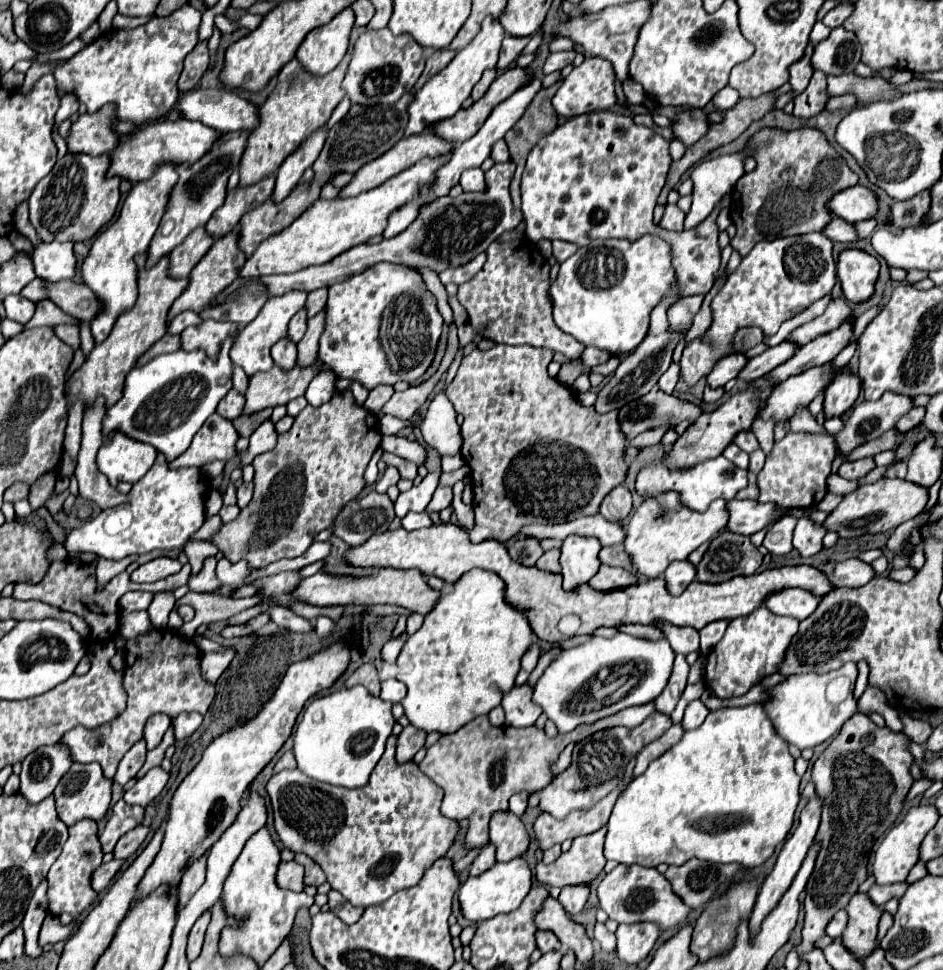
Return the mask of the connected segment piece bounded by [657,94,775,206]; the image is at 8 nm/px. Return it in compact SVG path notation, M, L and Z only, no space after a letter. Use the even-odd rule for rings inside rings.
M763 94L761 98L755 98L755 100L751 100L751 98L741 98L735 108L731 108L731 110L725 112L725 118L723 118L721 124L711 124L707 136L703 136L703 140L699 140L699 144L695 144L695 148L687 148L685 156L683 156L679 162L673 162L673 164L671 164L671 172L669 172L669 176L667 176L667 184L663 186L663 192L659 194L659 202L657 202L657 204L661 204L661 206L667 204L667 194L673 190L673 186L679 182L679 178L683 176L683 172L685 172L687 168L691 168L697 160L701 160L701 158L703 158L705 154L709 154L711 150L715 150L715 148L719 148L719 146L723 146L723 144L729 144L729 142L733 142L735 138L739 138L739 136L749 128L751 122L763 118L769 110L773 110L773 102L775 102L775 98L773 98L771 94Z

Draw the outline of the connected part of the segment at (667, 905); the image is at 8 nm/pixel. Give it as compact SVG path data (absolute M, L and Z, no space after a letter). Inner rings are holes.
M619 864L599 884L597 898L599 898L599 908L603 908L607 916L619 924L621 922L635 924L647 920L647 922L657 922L661 930L669 930L683 924L691 912L691 908L683 906L679 896L671 892L671 884L655 868L629 868L627 872L627 868Z

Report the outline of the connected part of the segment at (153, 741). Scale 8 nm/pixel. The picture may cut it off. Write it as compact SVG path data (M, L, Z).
M157 714L157 716L151 716L145 724L145 742L147 742L147 750L153 750L155 746L159 746L159 742L163 740L163 734L167 732L171 724L171 718L169 716L163 716L163 714Z

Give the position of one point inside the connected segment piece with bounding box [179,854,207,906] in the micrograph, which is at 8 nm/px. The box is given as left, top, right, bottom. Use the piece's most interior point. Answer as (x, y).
(192, 878)

